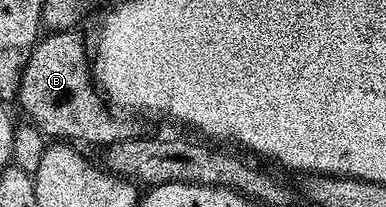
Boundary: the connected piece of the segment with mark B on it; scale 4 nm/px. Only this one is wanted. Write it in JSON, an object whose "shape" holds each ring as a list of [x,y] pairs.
{"shape":[[[74,29],[60,30],[48,33],[40,37],[36,42],[33,52],[23,69],[17,103],[27,113],[26,121],[35,126],[40,133],[51,140],[66,140],[71,144],[83,144],[88,142],[91,146],[102,148],[120,142],[126,138],[136,137],[137,130],[134,130],[127,122],[114,118],[110,114],[108,103],[101,97],[96,83],[93,81],[93,66],[89,61],[89,46],[83,43],[83,38]]]}

